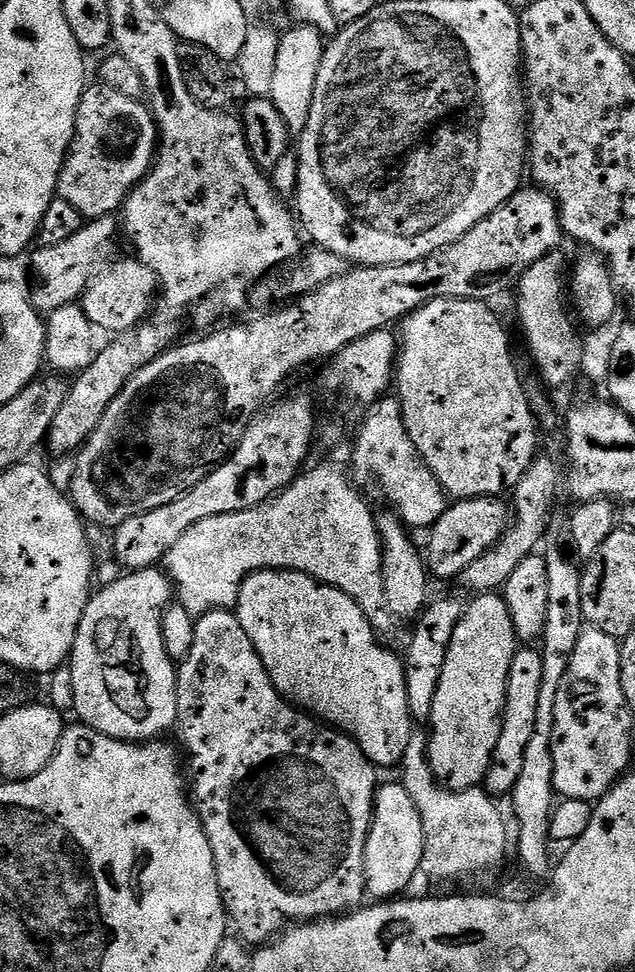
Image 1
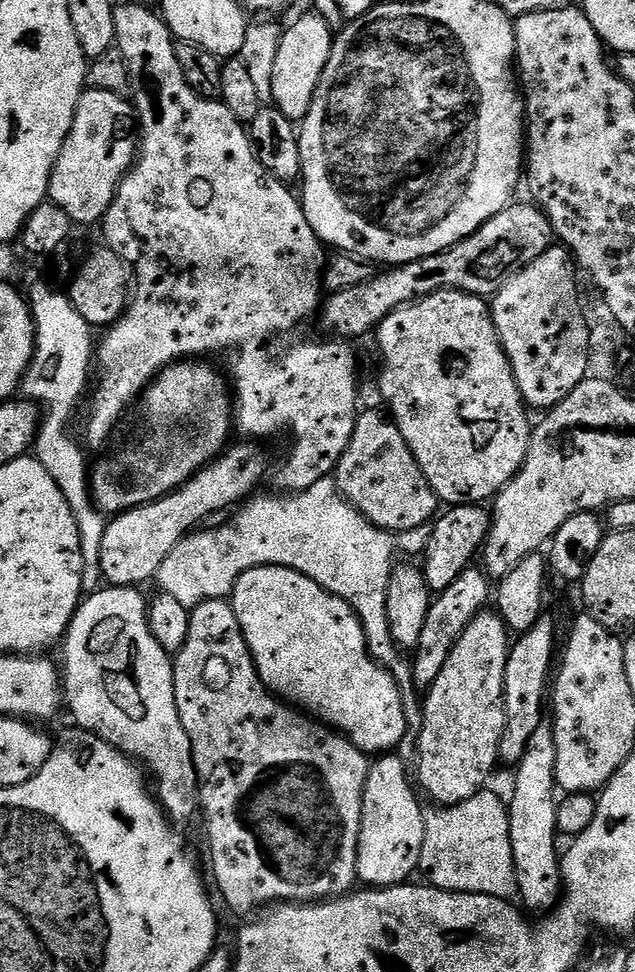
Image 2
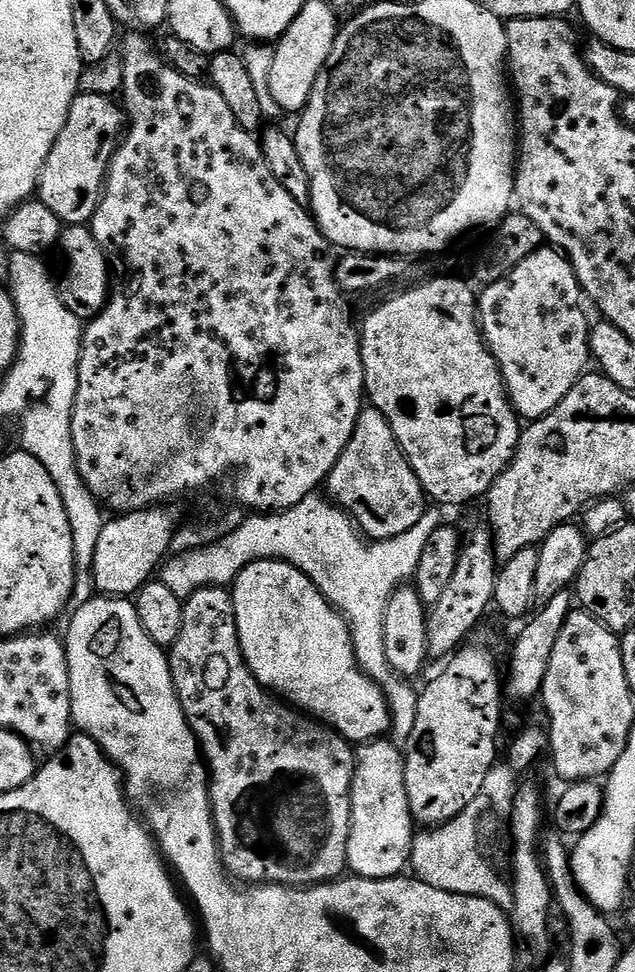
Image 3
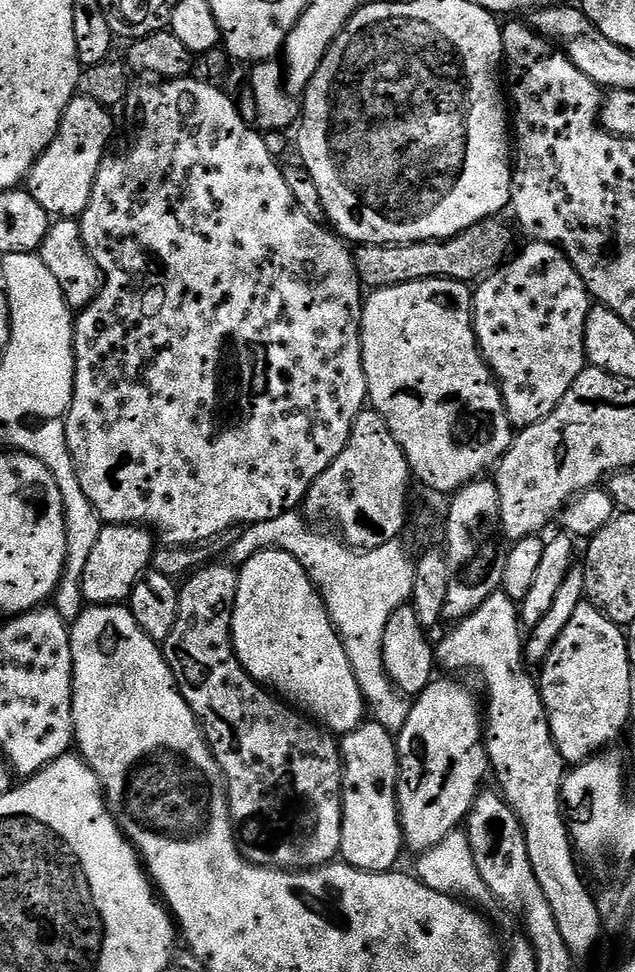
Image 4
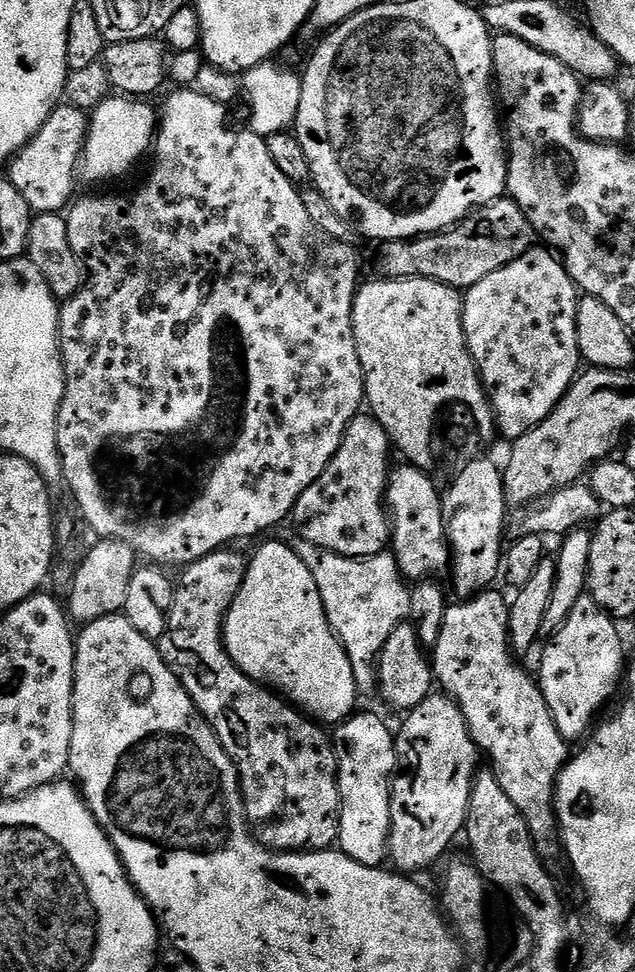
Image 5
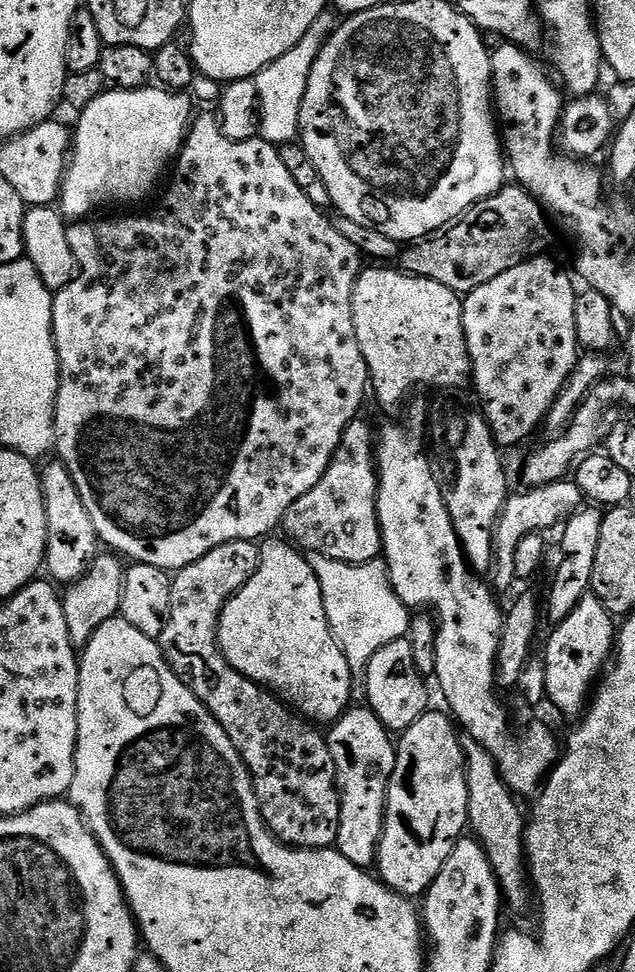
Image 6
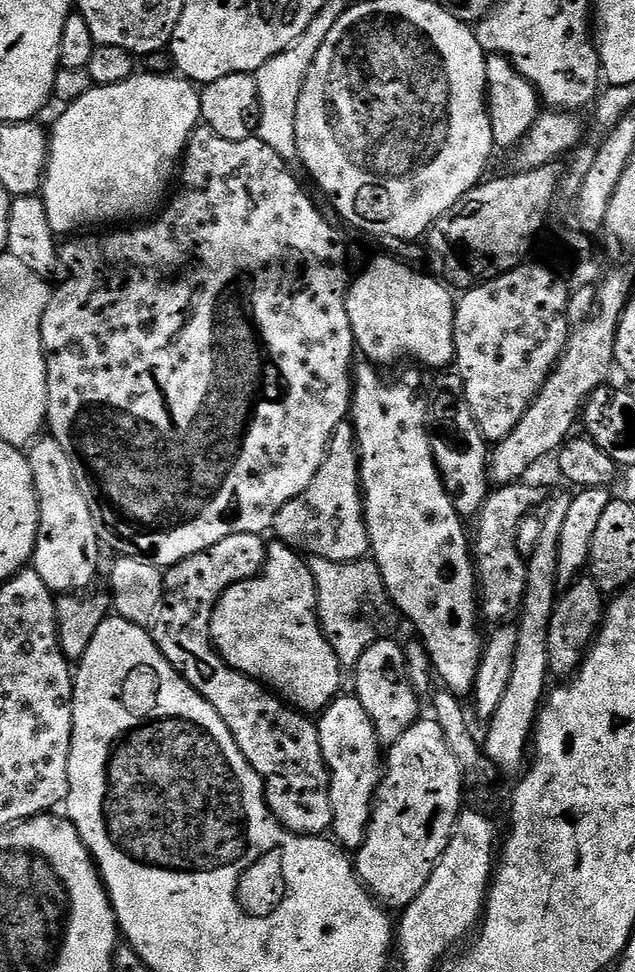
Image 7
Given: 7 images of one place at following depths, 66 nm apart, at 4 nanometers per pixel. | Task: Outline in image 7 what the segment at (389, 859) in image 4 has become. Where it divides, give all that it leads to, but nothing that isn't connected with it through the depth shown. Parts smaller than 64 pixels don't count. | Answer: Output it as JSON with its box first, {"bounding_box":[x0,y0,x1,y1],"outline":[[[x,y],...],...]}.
{"bounding_box":[319,694,386,850],"outline":[[[341,694],[319,713],[320,745],[330,778],[331,835],[345,850],[358,850],[366,838],[372,817],[372,801],[384,779],[386,760],[382,755],[382,741],[378,738],[370,714],[354,694]]]}

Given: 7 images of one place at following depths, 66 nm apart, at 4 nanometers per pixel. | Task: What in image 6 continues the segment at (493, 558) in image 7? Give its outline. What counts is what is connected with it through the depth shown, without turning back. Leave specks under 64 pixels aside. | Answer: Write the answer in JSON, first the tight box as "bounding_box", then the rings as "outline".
{"bounding_box":[494,478,585,584],"outline":[[[565,478],[555,480],[546,486],[528,488],[524,492],[513,491],[504,503],[504,510],[500,514],[494,533],[494,572],[500,584],[513,583],[516,571],[514,570],[514,550],[522,538],[531,532],[543,533],[544,528],[555,529],[563,525],[564,521],[577,512],[585,503],[582,490],[577,486],[575,479]]]}

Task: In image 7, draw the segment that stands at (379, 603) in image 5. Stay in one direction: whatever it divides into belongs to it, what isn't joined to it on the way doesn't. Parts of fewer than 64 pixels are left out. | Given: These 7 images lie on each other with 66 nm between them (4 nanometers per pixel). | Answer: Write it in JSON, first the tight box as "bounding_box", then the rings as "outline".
{"bounding_box":[308,556,380,669],"outline":[[[317,556],[308,560],[308,568],[314,574],[316,612],[320,615],[320,625],[324,631],[324,637],[330,642],[334,654],[338,654],[341,669],[355,669],[362,654],[366,654],[368,647],[378,639],[378,632],[372,625],[372,600],[368,597],[368,584],[377,583],[380,568],[368,558],[356,560],[352,564],[343,564],[342,562],[330,562],[326,558],[318,558]]]}

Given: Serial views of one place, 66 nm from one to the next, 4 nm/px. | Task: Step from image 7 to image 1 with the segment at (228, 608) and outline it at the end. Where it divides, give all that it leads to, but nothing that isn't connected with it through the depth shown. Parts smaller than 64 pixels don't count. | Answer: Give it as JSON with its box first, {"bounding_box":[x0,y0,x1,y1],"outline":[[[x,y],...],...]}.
{"bounding_box":[234,570,414,769],"outline":[[[265,570],[263,572],[253,572],[251,576],[244,579],[234,611],[238,622],[242,622],[242,630],[246,630],[250,642],[254,642],[254,650],[258,654],[258,658],[262,658],[262,666],[266,666],[266,670],[272,679],[272,685],[279,690],[285,700],[299,706],[315,719],[351,736],[356,741],[356,745],[366,754],[368,761],[381,769],[392,767],[395,769],[401,763],[403,756],[406,754],[407,743],[414,731],[414,721],[406,702],[404,662],[399,655],[395,656],[386,645],[380,644],[384,642],[372,629],[371,622],[362,614],[362,610],[358,606],[358,602],[354,602],[354,598],[342,594],[342,590],[332,588],[329,584],[320,584],[314,577],[307,576],[305,572]]]}

